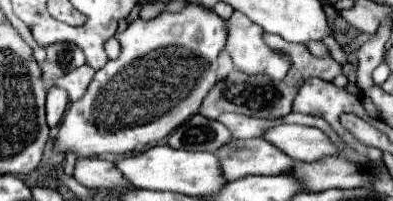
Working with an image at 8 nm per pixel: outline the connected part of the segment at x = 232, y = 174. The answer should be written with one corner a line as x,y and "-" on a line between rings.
263,138
231,140
217,152
223,174
229,180
243,176
271,176
283,174
295,166
295,160
271,146

